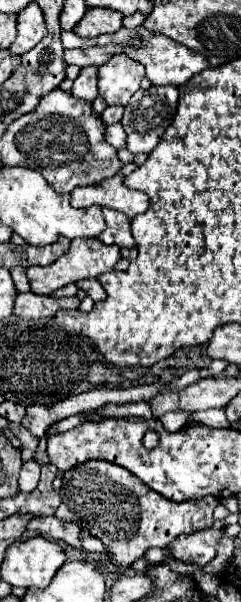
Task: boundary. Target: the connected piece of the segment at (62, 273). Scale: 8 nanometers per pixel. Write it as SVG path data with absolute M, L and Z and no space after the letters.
M77 238L77 240L71 240L69 252L65 256L61 256L59 260L55 260L53 264L31 266L27 270L27 278L29 278L31 290L35 294L49 294L51 296L55 290L59 290L71 282L77 282L83 278L97 278L99 274L113 270L113 266L119 262L119 258L121 258L121 252L117 246L105 246L99 238Z

